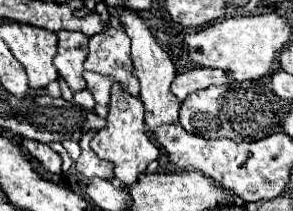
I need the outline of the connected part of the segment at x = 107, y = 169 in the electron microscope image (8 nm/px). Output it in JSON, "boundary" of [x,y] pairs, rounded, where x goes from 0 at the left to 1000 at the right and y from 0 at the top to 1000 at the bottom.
{"boundary":[[[297,621],[297,630],[276,649],[276,668],[270,668],[270,687],[276,687],[276,744],[263,754],[256,791],[263,791],[263,810],[283,820],[297,848],[317,848],[317,839],[386,848],[386,782],[365,773],[365,763],[345,763],[345,754],[317,725],[317,706],[304,697],[304,668],[317,659],[324,630],[331,630],[331,621]]]}

